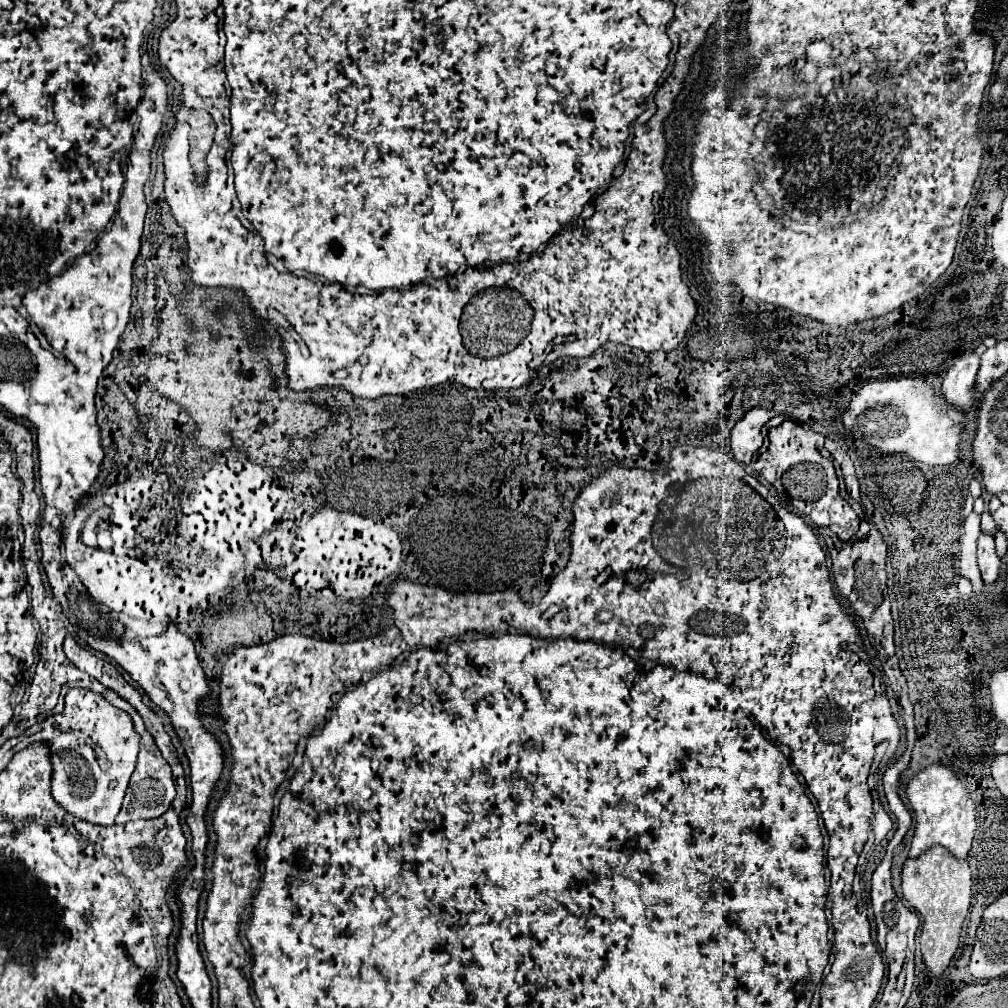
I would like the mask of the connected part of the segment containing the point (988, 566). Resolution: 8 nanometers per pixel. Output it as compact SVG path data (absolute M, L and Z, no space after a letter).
M980 535L978 539L978 567L982 573L982 581L986 585L994 585L1000 577L1000 559L994 549L994 539L990 535Z

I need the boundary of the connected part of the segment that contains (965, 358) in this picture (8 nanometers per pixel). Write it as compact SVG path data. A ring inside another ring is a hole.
M960 353L944 371L942 393L948 403L958 409L972 407L972 385L980 367L980 357L976 353Z

